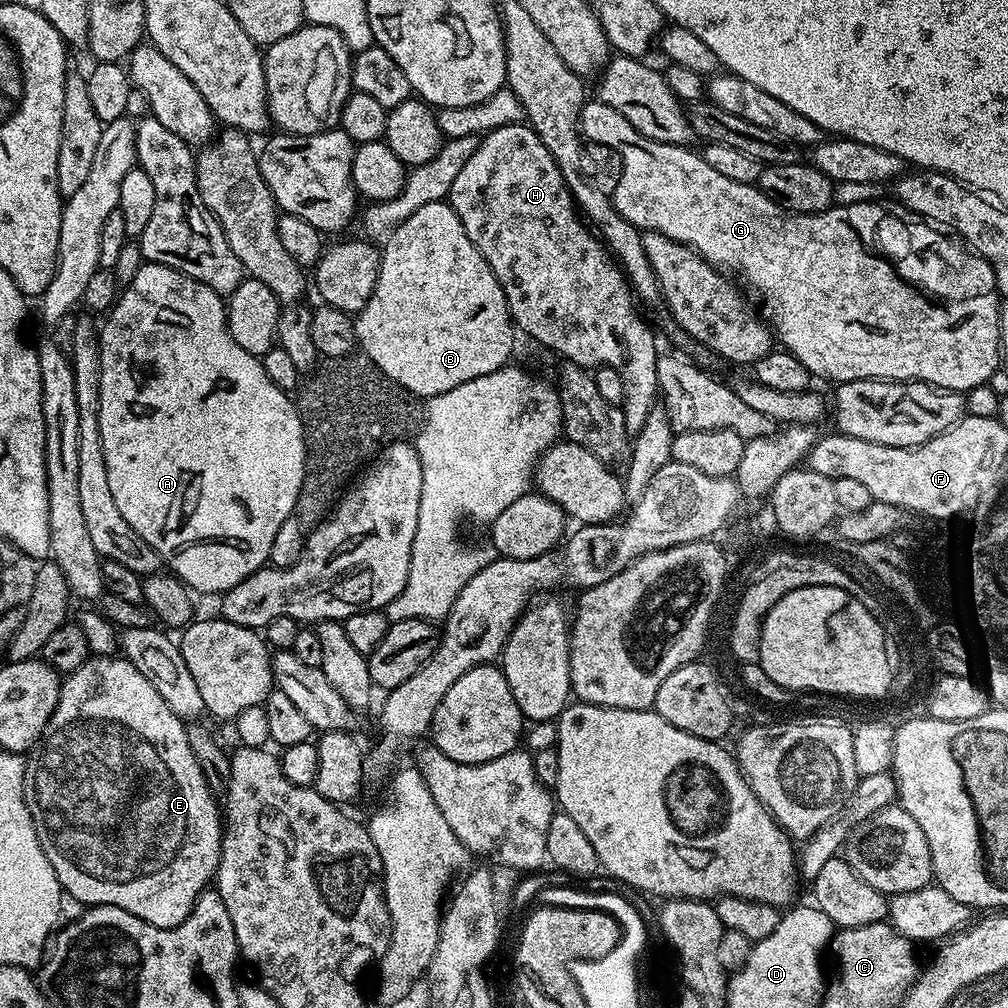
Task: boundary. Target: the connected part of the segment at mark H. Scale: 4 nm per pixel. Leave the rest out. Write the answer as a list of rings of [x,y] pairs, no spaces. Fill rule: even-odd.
[[[527,123],[502,126],[498,130],[487,133],[481,139],[478,150],[474,150],[474,155],[466,161],[466,166],[462,166],[462,170],[458,170],[458,174],[454,178],[454,186],[450,186],[446,200],[447,203],[451,204],[454,214],[458,214],[458,218],[466,230],[466,238],[470,238],[470,242],[474,242],[474,246],[482,254],[482,258],[486,258],[490,270],[494,270],[494,278],[498,278],[498,282],[506,294],[506,302],[508,303],[508,308],[512,311],[515,327],[521,333],[524,331],[526,335],[533,336],[538,343],[545,344],[548,348],[553,348],[558,355],[564,356],[560,358],[563,358],[569,364],[576,364],[580,368],[589,370],[597,368],[618,370],[618,378],[622,378],[622,386],[624,387],[624,402],[622,405],[624,425],[630,434],[640,433],[646,418],[650,415],[658,400],[658,372],[656,370],[658,349],[656,349],[656,336],[648,329],[647,322],[640,317],[639,310],[641,311],[641,309],[634,299],[630,281],[622,271],[620,264],[613,259],[608,248],[593,235],[589,225],[582,219],[581,213],[576,207],[576,202],[573,200],[572,194],[568,191],[566,182],[558,170],[556,160],[550,154],[550,150],[546,150],[542,138],[538,138],[538,134]]]

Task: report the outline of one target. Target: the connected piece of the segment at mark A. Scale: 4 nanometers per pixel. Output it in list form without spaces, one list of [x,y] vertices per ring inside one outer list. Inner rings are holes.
[[[144,262],[133,281],[122,288],[106,319],[108,321],[104,325],[101,323],[98,328],[101,350],[101,404],[98,422],[114,503],[122,518],[126,518],[126,522],[162,557],[172,575],[178,577],[193,593],[229,592],[238,586],[238,582],[242,582],[242,578],[254,574],[269,563],[270,546],[274,546],[274,538],[282,522],[293,519],[298,494],[302,490],[306,459],[304,427],[297,405],[289,393],[270,382],[270,374],[266,374],[263,359],[254,354],[246,354],[246,350],[234,342],[228,329],[228,310],[220,293],[170,266]]]

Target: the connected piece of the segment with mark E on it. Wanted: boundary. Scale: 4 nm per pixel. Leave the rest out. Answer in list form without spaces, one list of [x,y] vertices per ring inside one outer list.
[[[116,654],[92,656],[81,668],[63,677],[58,706],[50,718],[48,731],[40,737],[39,744],[32,749],[24,765],[24,801],[36,827],[38,842],[42,842],[46,858],[50,858],[50,866],[54,866],[54,874],[61,889],[74,894],[85,906],[118,906],[142,918],[142,922],[150,922],[150,926],[173,928],[192,913],[194,902],[213,883],[216,867],[220,865],[222,808],[216,805],[219,804],[217,797],[206,786],[206,778],[194,758],[194,750],[190,750],[185,721],[176,716],[174,710],[166,706],[166,702],[162,702],[162,694],[150,686],[150,678],[146,678],[131,662]]]

